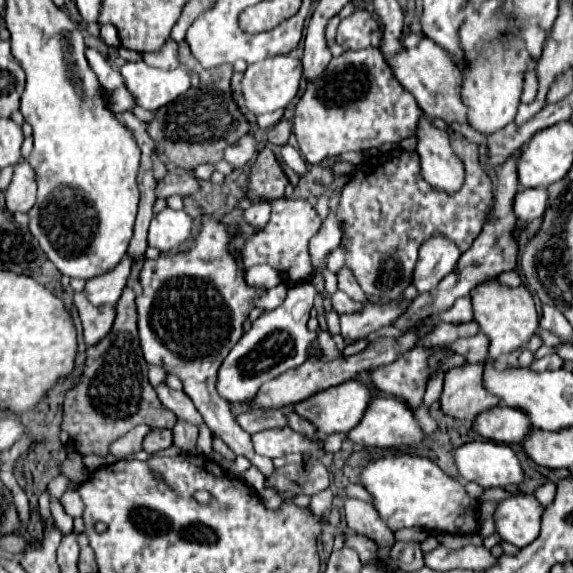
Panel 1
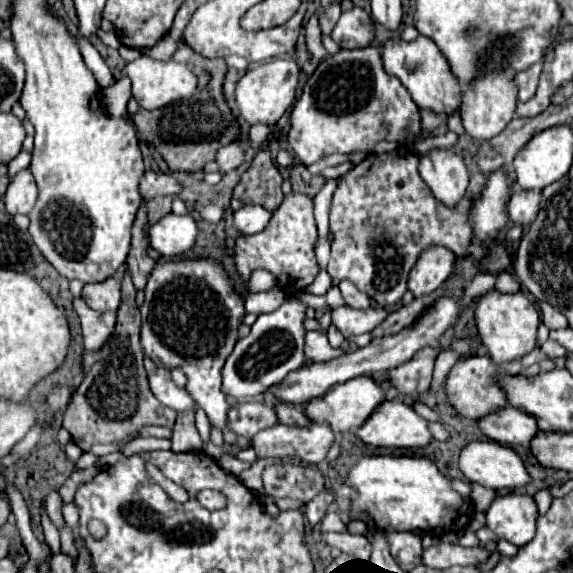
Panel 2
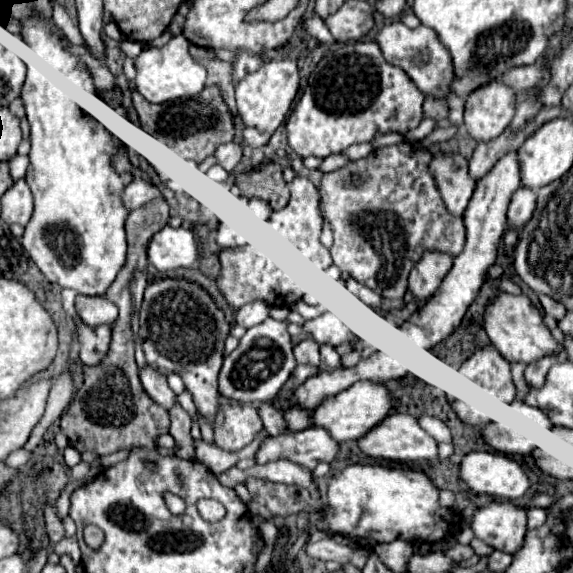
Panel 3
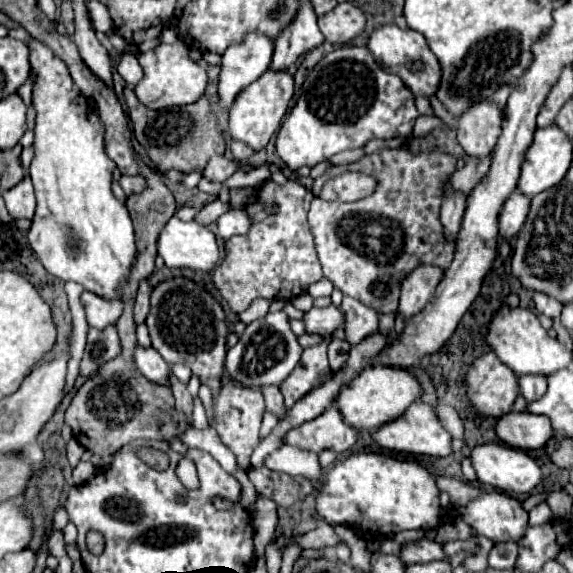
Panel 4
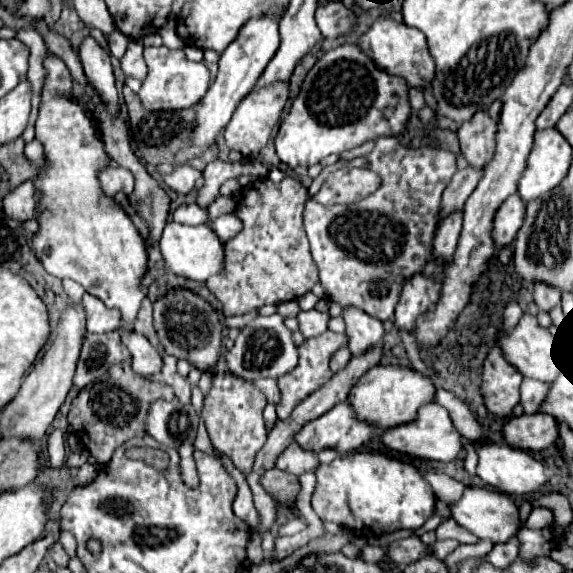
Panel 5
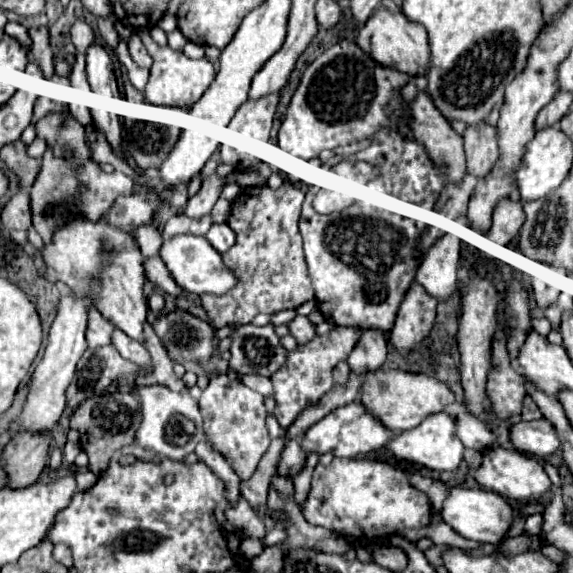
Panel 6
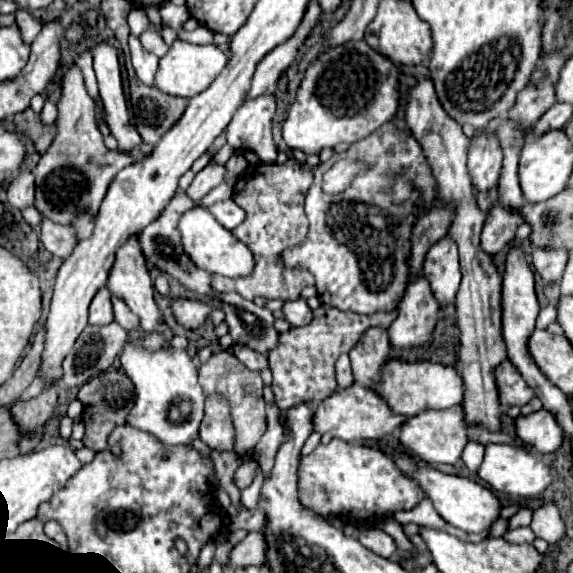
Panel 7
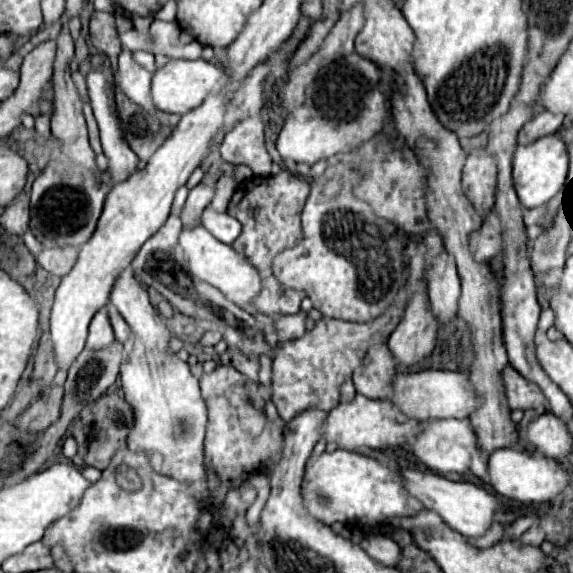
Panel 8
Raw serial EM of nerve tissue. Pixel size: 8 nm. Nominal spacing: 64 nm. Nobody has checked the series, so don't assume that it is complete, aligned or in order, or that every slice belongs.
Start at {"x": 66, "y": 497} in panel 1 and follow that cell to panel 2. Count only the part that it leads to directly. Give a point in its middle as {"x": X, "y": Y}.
{"x": 71, "y": 512}

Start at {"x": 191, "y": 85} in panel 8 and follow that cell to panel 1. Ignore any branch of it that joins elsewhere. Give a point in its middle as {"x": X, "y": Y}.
{"x": 153, "y": 89}

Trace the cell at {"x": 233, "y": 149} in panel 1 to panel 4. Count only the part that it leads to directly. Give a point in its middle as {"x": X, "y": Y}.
{"x": 221, "y": 169}

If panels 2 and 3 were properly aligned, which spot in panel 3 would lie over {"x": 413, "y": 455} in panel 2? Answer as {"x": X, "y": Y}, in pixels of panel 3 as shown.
{"x": 406, "y": 465}

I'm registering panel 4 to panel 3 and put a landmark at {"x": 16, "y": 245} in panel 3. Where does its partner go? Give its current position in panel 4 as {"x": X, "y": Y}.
{"x": 21, "y": 237}

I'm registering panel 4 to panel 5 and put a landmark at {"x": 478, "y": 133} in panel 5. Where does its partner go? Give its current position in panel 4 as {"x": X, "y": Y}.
{"x": 478, "y": 133}

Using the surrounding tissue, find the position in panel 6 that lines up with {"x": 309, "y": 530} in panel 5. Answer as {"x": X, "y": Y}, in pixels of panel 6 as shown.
{"x": 307, "y": 536}

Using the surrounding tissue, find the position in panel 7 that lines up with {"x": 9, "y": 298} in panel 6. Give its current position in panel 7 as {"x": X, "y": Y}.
{"x": 13, "y": 268}

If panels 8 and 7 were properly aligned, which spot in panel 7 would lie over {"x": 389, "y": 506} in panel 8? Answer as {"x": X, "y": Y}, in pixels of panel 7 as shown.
{"x": 383, "y": 497}

